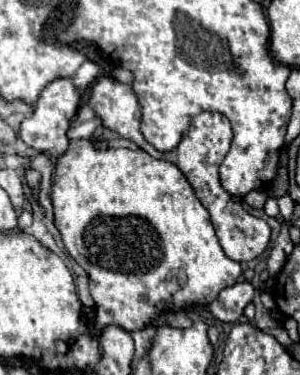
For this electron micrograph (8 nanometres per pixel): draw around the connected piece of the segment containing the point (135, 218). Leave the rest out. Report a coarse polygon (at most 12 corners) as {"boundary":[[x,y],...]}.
{"boundary":[[69,140],[53,168],[93,332],[241,276],[177,166]]}

